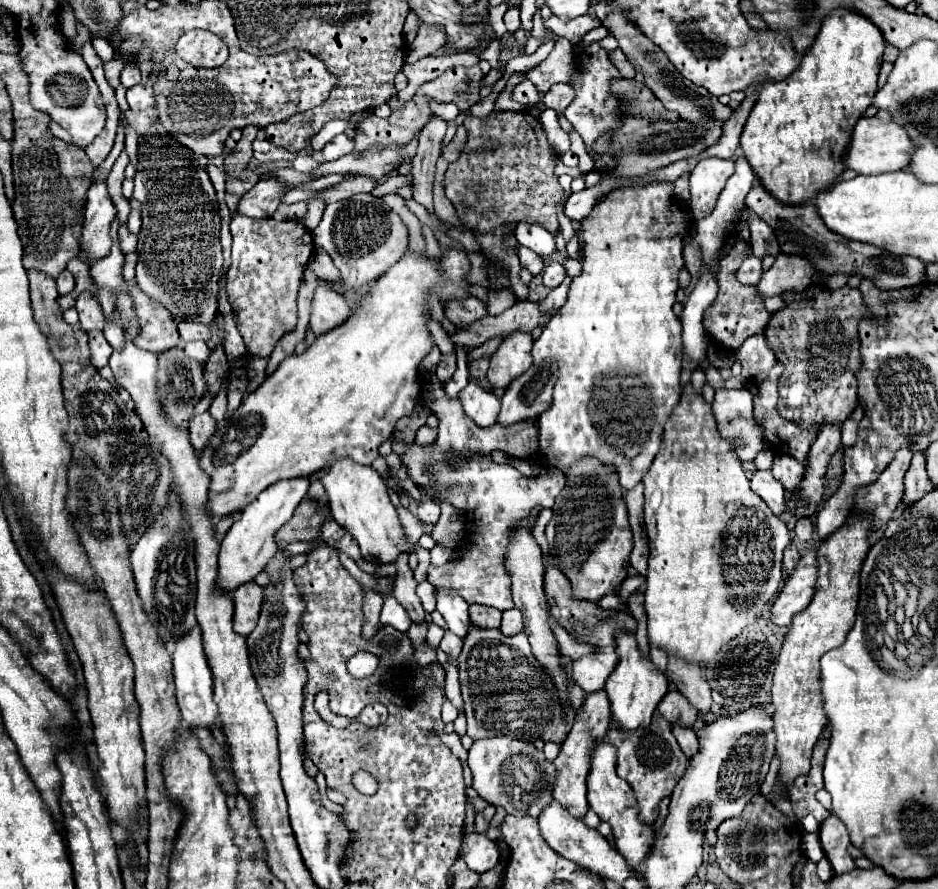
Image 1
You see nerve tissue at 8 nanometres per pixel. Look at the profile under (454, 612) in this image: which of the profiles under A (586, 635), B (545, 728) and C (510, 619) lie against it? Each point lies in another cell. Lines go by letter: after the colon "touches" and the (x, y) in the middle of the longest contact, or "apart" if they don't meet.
A: apart
B: touches (467, 630)
C: apart

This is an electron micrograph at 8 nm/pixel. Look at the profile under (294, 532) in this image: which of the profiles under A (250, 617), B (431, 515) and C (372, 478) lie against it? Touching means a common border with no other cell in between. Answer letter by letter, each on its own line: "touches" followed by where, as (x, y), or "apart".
A: apart
B: apart
C: touches (328, 509)

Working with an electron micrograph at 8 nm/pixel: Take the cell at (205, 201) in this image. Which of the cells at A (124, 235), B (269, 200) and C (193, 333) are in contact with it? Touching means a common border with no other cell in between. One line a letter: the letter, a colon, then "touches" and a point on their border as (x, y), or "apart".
A: touches (136, 243)
B: apart
C: touches (193, 320)

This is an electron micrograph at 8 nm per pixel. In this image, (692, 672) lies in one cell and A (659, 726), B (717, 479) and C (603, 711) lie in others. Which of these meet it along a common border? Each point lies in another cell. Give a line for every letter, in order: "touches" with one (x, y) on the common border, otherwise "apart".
A: apart
B: touches (687, 662)
C: apart

